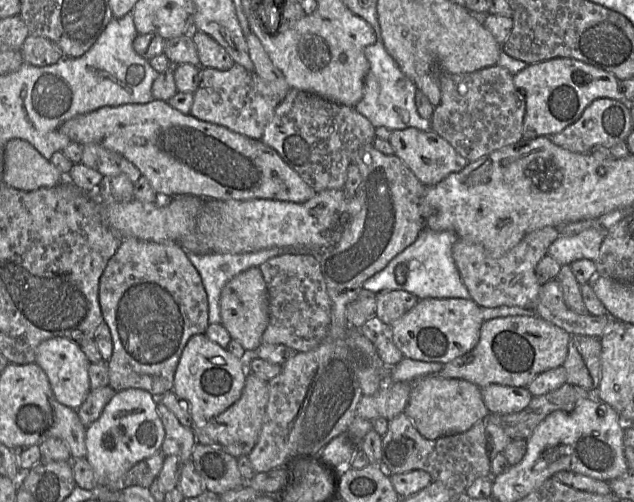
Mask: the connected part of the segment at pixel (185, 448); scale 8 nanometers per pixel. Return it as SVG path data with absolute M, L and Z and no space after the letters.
M158 401L156 408L165 432L160 451L165 456L177 455L184 462L190 461L197 443L194 430L183 426L162 402Z

